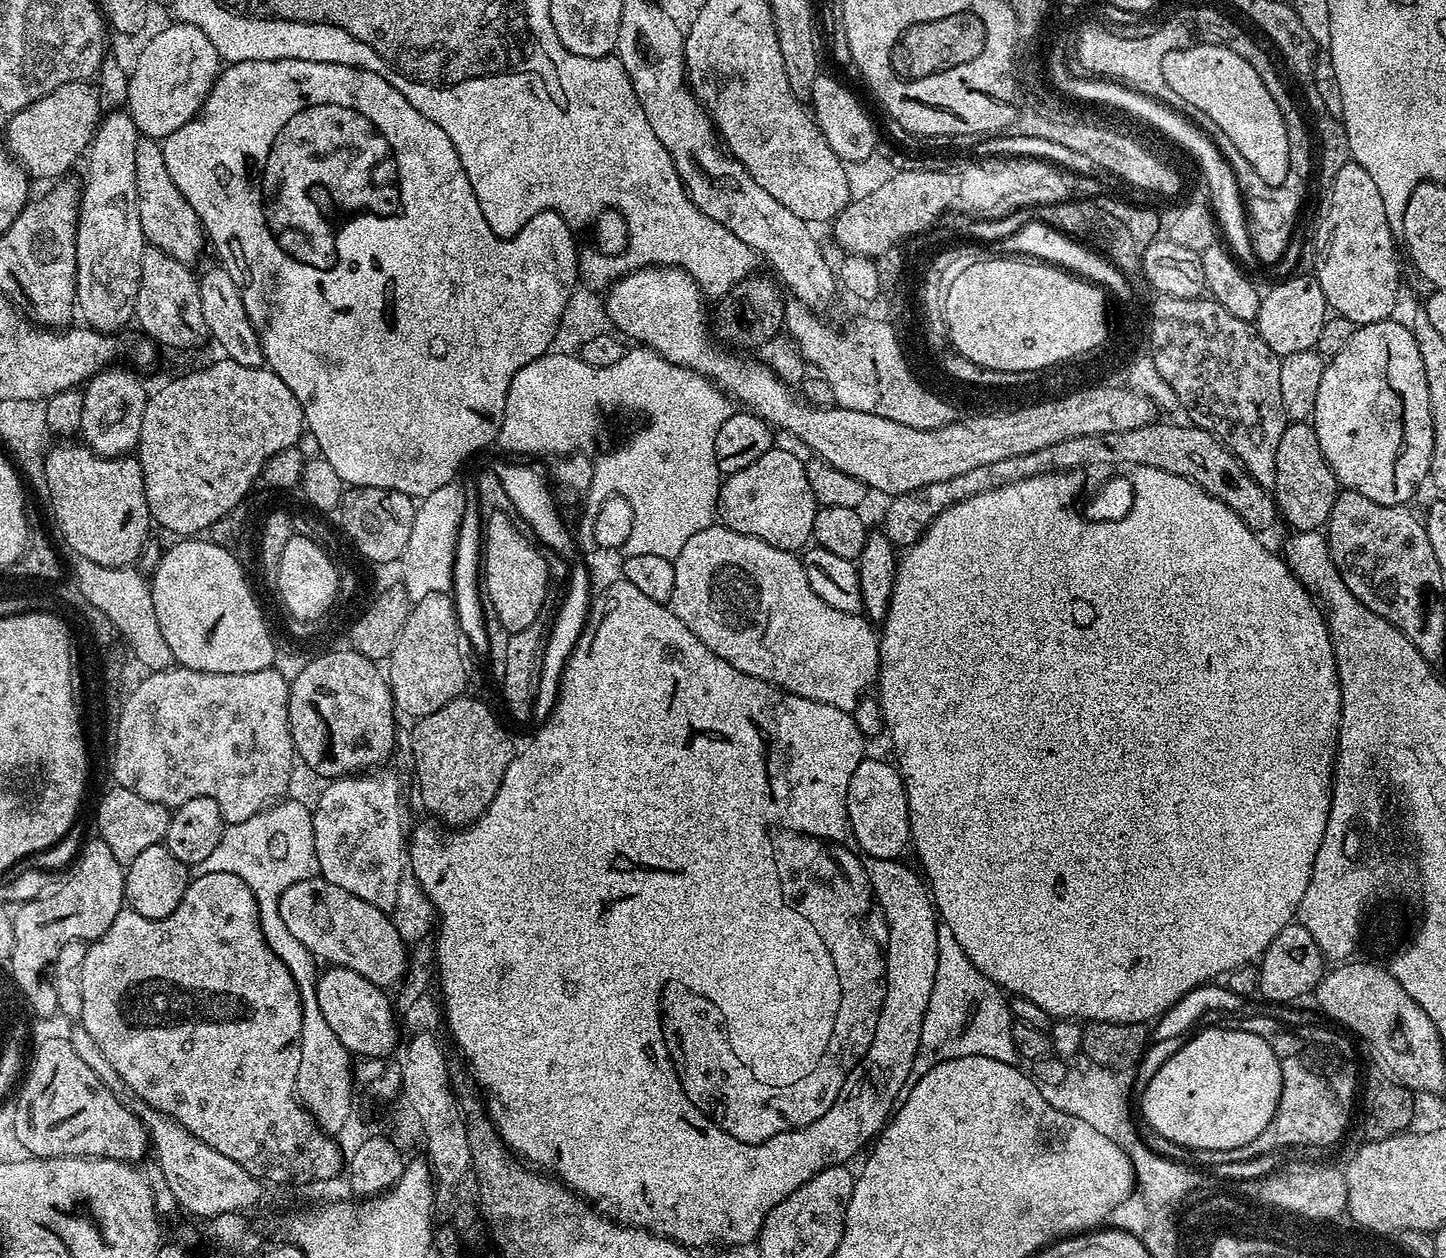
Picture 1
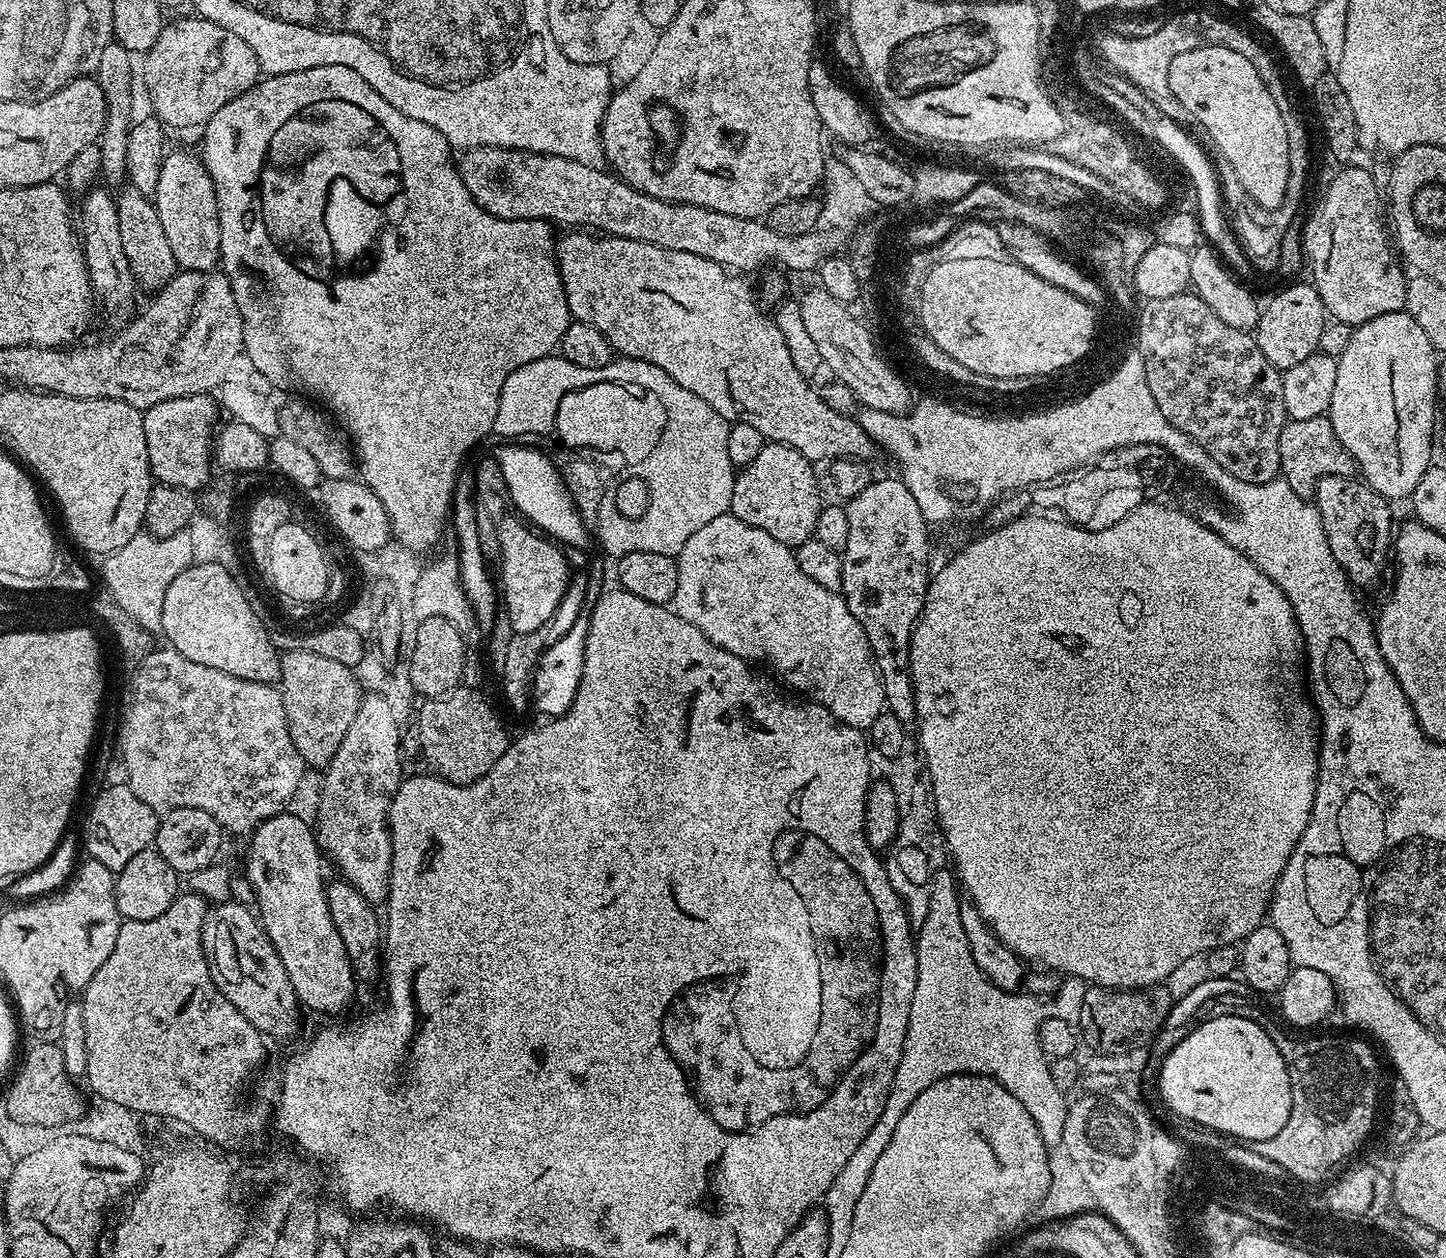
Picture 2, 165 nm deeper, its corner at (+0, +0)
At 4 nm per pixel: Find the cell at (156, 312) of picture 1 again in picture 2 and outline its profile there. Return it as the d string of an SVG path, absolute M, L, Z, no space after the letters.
M131 186L121 187L120 190L120 196L118 192L115 201L118 231L122 233L122 250L126 254L126 262L130 262L130 270L137 285L143 291L145 288L148 294L155 294L176 276L178 265L174 253L170 250L170 242L162 230L162 222L158 222L156 206L150 197Z

